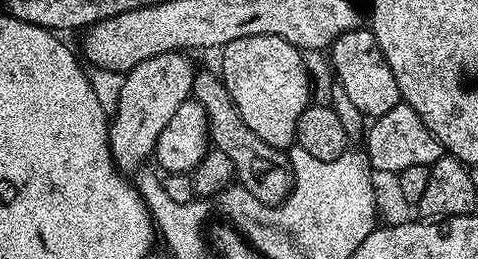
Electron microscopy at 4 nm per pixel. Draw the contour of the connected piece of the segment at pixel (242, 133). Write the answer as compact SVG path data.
M199 70L194 77L192 98L204 109L213 150L232 157L234 179L240 186L264 203L279 204L286 199L294 187L289 154L281 147L268 145L268 141L260 141L260 137L256 137L256 133L244 125L236 109L236 101L232 101L232 93L228 93L222 83L221 74L214 72L213 75L210 71Z

